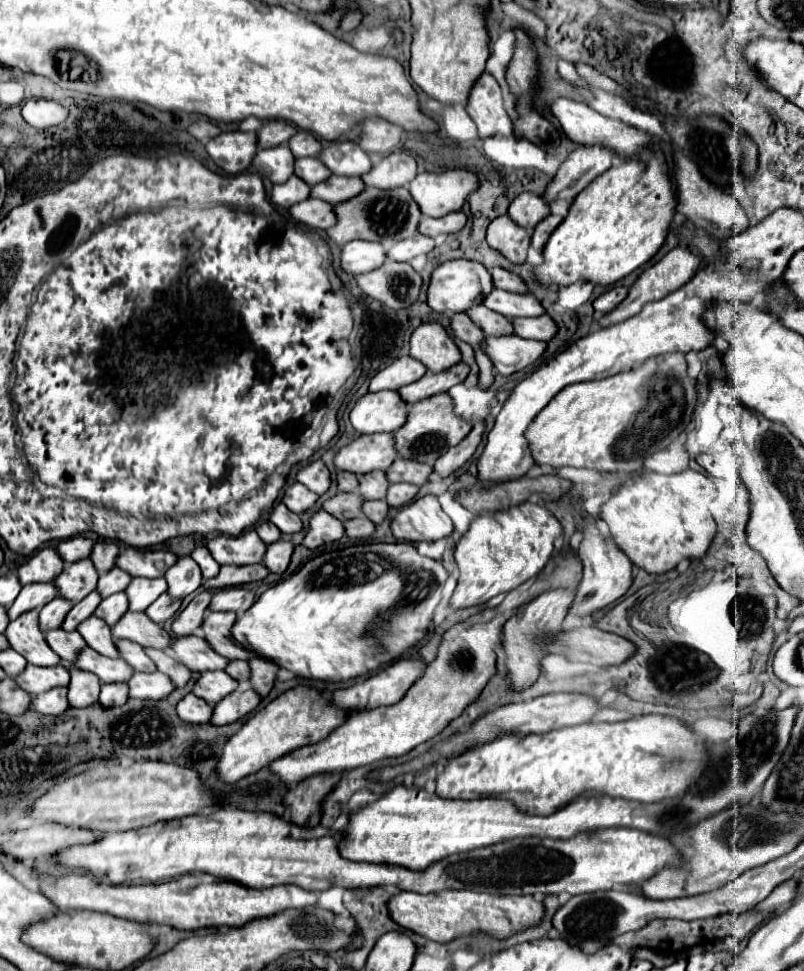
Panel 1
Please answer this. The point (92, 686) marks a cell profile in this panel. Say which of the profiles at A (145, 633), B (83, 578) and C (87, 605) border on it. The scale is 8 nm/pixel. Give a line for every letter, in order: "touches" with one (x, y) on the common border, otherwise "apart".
A: apart
B: apart
C: apart

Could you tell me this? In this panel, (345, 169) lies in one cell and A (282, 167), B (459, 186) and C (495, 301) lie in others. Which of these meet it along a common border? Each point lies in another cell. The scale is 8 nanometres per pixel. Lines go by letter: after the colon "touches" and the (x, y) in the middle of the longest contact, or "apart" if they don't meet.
A: apart
B: apart
C: apart

